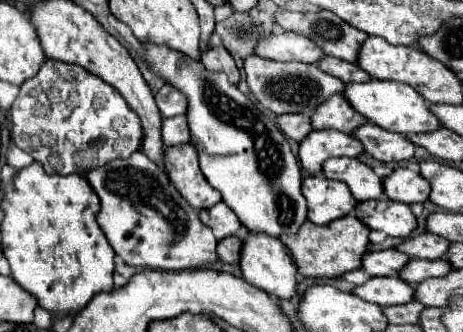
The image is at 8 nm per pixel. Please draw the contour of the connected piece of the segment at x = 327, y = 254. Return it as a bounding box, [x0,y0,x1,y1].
[281,214,369,278]

